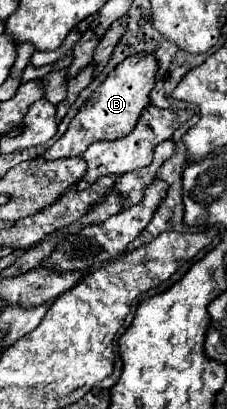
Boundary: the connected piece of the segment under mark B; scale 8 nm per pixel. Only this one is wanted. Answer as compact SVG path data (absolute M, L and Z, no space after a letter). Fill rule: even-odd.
M135 54L125 58L97 90L91 94L91 100L77 112L77 116L71 120L67 132L43 154L45 160L57 160L67 156L81 156L93 142L99 140L117 140L127 136L141 112L149 106L149 94L155 86L155 74L157 74L157 58L153 54Z

